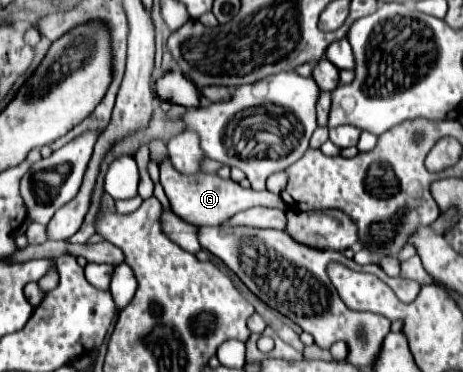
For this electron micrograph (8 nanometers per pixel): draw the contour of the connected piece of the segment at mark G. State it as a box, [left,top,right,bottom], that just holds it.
[160,160,286,226]

